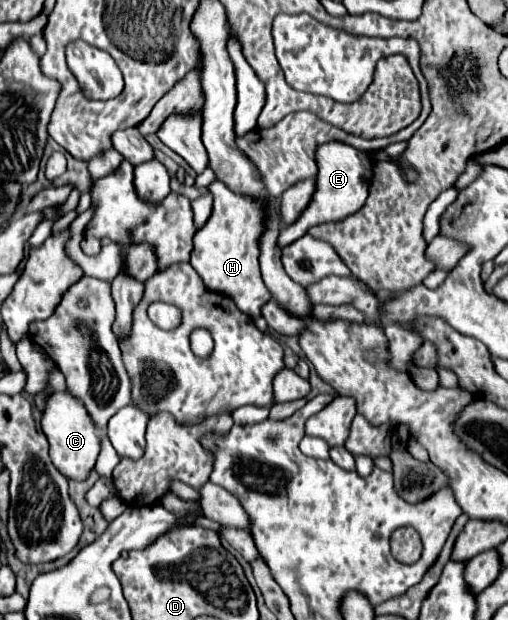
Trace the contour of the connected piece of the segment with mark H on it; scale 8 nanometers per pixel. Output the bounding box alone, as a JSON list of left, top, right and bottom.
[190,180,272,320]

